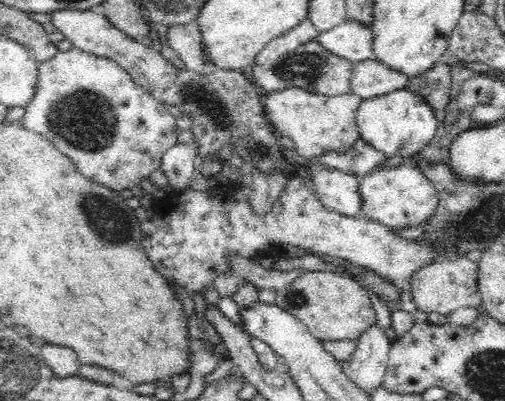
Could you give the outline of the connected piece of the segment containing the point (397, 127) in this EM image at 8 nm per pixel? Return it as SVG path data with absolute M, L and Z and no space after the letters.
M398 88L374 98L363 99L356 111L363 142L388 156L407 157L428 148L438 132L442 115L419 92Z

